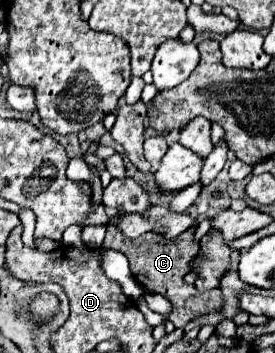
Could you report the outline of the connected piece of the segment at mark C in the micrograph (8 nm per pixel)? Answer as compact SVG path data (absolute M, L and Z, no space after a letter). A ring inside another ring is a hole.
M118 213L110 219L108 223L108 233L106 233L106 239L102 243L104 249L116 249L116 251L122 251L128 261L130 261L130 269L132 269L132 275L136 277L136 281L146 289L146 291L154 291L154 293L160 293L164 295L174 311L170 313L170 321L176 325L176 327L184 327L188 321L192 321L194 317L202 315L202 313L210 313L210 311L216 311L222 307L224 303L224 297L220 293L220 289L210 289L210 291L204 291L200 293L194 285L188 285L184 283L184 275L190 271L188 269L188 261L190 257L194 257L194 253L198 253L198 241L194 239L194 231L198 227L198 219L194 221L192 227L188 227L184 233L180 233L176 239L168 239L164 237L162 233L156 233L156 231L148 231L146 235L140 235L136 239L130 239L126 237L120 229L118 229L118 221L122 221L126 213Z

